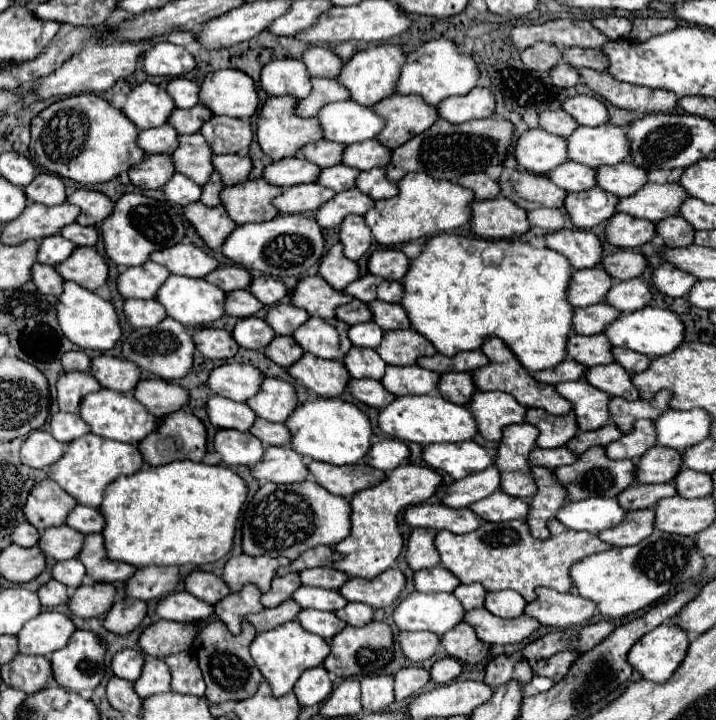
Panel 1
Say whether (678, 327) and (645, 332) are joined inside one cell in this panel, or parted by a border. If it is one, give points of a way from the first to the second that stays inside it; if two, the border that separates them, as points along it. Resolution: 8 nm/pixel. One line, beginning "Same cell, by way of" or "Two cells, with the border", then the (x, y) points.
Same cell, by way of (665, 337)

